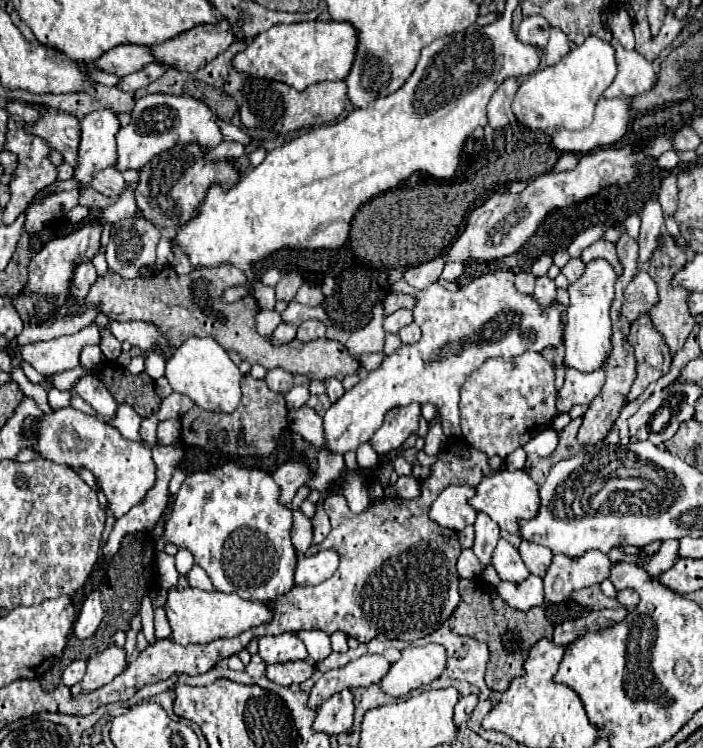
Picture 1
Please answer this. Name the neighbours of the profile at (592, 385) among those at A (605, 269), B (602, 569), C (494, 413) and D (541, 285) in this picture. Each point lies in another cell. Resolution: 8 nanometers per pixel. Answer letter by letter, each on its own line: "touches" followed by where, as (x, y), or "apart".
A: touches (584, 371)
B: apart
C: touches (555, 402)
D: apart

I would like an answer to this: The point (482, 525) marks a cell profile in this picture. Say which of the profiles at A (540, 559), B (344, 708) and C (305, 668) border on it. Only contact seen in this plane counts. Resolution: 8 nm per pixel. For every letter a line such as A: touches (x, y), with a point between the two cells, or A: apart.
A: apart
B: apart
C: apart

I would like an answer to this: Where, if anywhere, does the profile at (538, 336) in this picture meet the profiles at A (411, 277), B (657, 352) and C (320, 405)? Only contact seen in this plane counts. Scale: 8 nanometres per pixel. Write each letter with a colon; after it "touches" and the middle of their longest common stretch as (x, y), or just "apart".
A: touches (415, 287)
B: apart
C: touches (327, 409)

